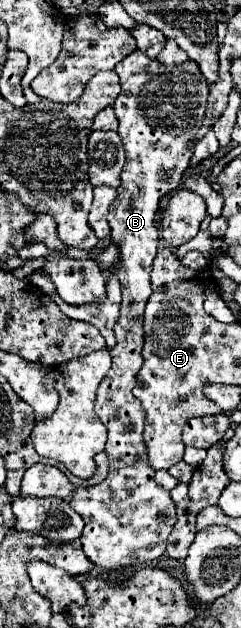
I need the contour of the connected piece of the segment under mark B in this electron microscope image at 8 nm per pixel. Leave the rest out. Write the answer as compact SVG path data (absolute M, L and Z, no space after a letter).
M135 50L115 66L115 72L119 74L121 94L115 100L113 108L115 108L115 114L119 118L119 130L117 132L123 140L127 164L125 164L123 174L121 174L119 206L109 208L107 220L111 226L111 242L117 244L119 256L121 256L117 276L119 276L121 288L123 288L123 302L121 302L121 310L119 310L119 320L113 328L115 338L117 338L115 348L111 348L113 364L111 364L111 370L105 374L103 382L99 384L97 406L95 406L99 420L109 430L109 438L107 438L107 446L105 446L105 452L109 454L109 476L93 488L81 488L81 486L73 486L66 475L61 470L57 470L55 466L35 464L25 472L25 476L21 480L21 496L61 498L83 518L83 522L85 522L85 528L81 534L83 552L95 566L99 566L105 572L125 570L125 568L143 568L143 566L149 566L147 562L155 562L155 560L163 558L167 536L171 534L171 530L177 522L175 504L173 504L169 492L163 490L153 480L155 470L149 466L147 448L143 442L145 410L143 410L141 402L133 396L131 390L135 388L137 374L143 366L143 356L141 356L143 342L145 342L143 340L143 312L145 312L145 304L151 296L149 274L151 274L153 260L155 260L157 246L159 246L159 216L157 216L159 200L165 194L173 192L181 184L183 172L189 168L189 160L191 160L191 152L193 152L193 146L189 146L189 142L205 118L205 106L207 106L207 96L209 96L207 80L203 78L199 66L191 60L185 64L163 66L163 64L147 58L147 54L143 54L141 50Z

